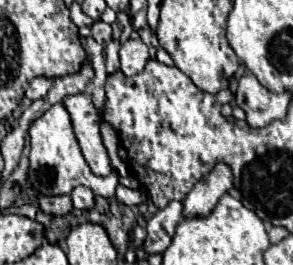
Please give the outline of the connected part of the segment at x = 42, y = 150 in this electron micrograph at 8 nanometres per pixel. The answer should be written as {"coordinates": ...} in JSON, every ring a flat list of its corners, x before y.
{"coordinates":[[58,103,50,107,40,119,36,119,30,127,30,171,28,179,30,185,44,197,56,197,56,195,70,195,74,187,84,185,94,191,94,195,102,197,114,197,114,189,118,185,118,175,112,173,108,177,98,177,90,171,88,163,84,161,78,141,72,131,70,115,68,111]]}

